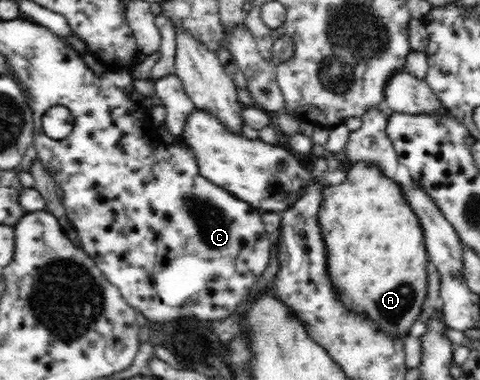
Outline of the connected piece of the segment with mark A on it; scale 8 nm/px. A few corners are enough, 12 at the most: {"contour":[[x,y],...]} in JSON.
{"contour":[[357,161],[317,214],[349,309],[407,337],[430,268],[402,187]]}

